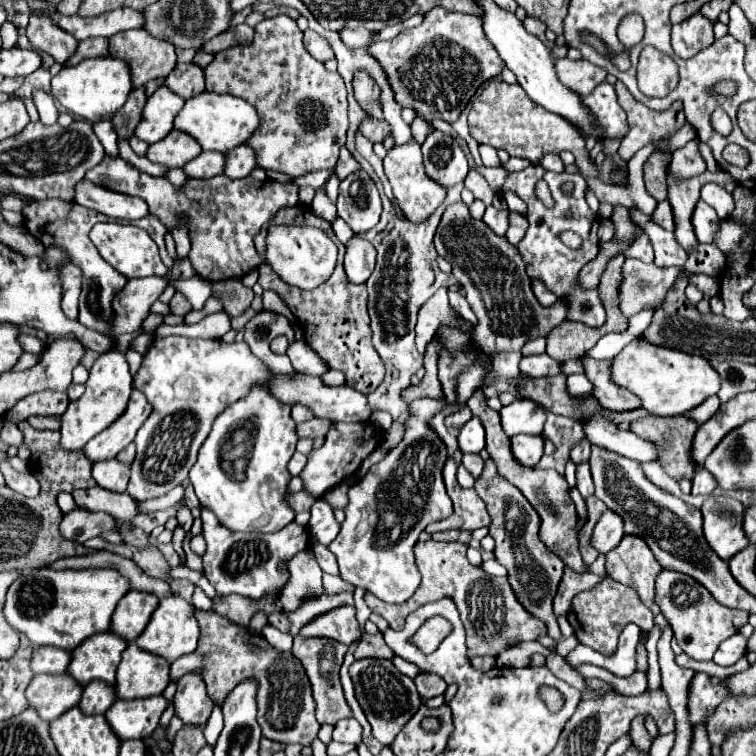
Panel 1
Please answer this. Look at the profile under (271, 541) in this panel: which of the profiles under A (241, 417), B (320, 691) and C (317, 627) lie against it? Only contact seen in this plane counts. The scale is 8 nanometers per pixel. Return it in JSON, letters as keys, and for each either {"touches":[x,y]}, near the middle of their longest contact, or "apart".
{"A":{"touches":[242,531]},"B":"apart","C":"apart"}

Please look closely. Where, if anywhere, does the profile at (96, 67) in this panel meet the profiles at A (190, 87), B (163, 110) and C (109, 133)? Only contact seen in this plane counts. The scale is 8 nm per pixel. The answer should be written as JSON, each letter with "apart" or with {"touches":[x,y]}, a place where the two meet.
{"A":"apart","B":"apart","C":{"touches":[102,120]}}

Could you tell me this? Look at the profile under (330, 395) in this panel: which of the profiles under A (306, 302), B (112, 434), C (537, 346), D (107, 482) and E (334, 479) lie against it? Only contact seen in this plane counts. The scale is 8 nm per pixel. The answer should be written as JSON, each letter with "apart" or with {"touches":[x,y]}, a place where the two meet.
{"A":{"touches":[355,389]},"B":{"touches":[150,411]},"C":"apart","D":{"touches":[128,479]},"E":{"touches":[348,422]}}

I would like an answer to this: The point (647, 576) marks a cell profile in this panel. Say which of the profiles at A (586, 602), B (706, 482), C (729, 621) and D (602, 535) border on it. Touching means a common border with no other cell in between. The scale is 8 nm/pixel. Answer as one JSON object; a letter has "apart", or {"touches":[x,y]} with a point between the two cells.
{"A":{"touches":[635,591]},"B":"apart","C":{"touches":[653,591]},"D":{"touches":[616,545]}}

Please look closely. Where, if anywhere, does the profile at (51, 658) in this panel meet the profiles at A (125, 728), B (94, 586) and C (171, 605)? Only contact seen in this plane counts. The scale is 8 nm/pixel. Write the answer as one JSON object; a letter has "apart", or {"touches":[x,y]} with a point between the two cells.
{"A":"apart","B":{"touches":[55,647]},"C":"apart"}

